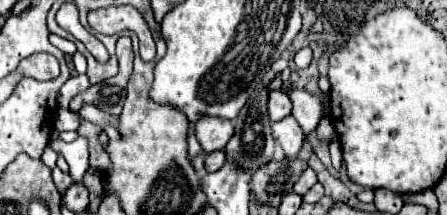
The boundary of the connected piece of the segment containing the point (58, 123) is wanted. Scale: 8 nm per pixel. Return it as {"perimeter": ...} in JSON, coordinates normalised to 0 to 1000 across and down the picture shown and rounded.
{"perimeter":[[[132,502],[125,521],[121,591],[132,614],[172,609],[179,581],[179,544],[159,521],[154,507]]]}

